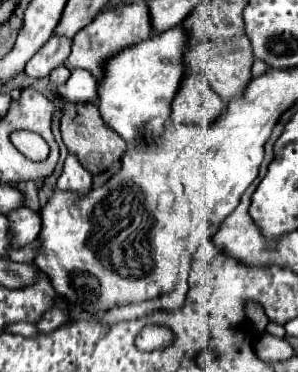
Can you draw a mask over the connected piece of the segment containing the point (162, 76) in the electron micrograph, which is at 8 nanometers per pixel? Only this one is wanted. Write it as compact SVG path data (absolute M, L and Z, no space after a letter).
M173 27L169 31L157 33L135 47L121 49L117 57L109 57L105 61L105 73L101 75L101 81L97 81L97 107L103 117L103 121L117 131L127 143L133 143L137 139L151 135L153 125L153 137L161 135L165 121L169 119L169 105L179 89L181 77L185 73L185 61L183 61L183 47L187 45L187 33L183 27Z

